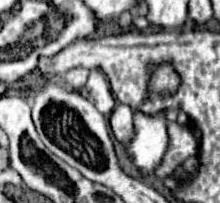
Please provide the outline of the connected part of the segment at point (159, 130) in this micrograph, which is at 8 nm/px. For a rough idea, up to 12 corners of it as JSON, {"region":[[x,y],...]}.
{"region":[[165,114],[135,116],[127,148],[141,174],[151,174],[167,150]]}

